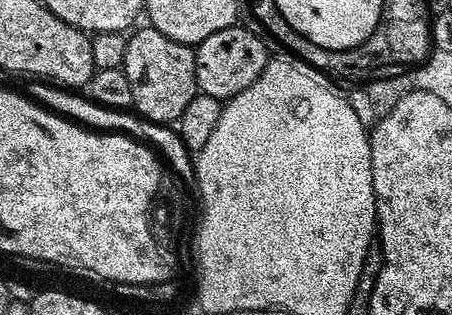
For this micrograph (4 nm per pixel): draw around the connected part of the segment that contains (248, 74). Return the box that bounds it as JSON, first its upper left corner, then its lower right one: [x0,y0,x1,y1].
[195,25,270,100]

